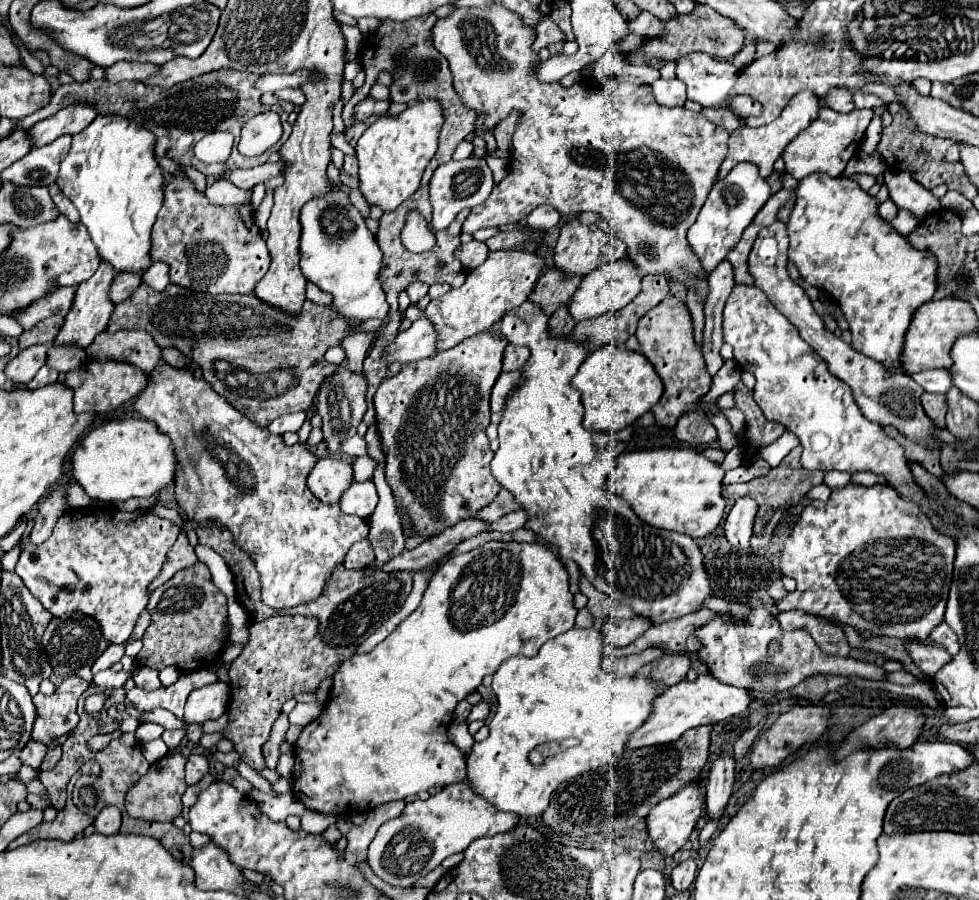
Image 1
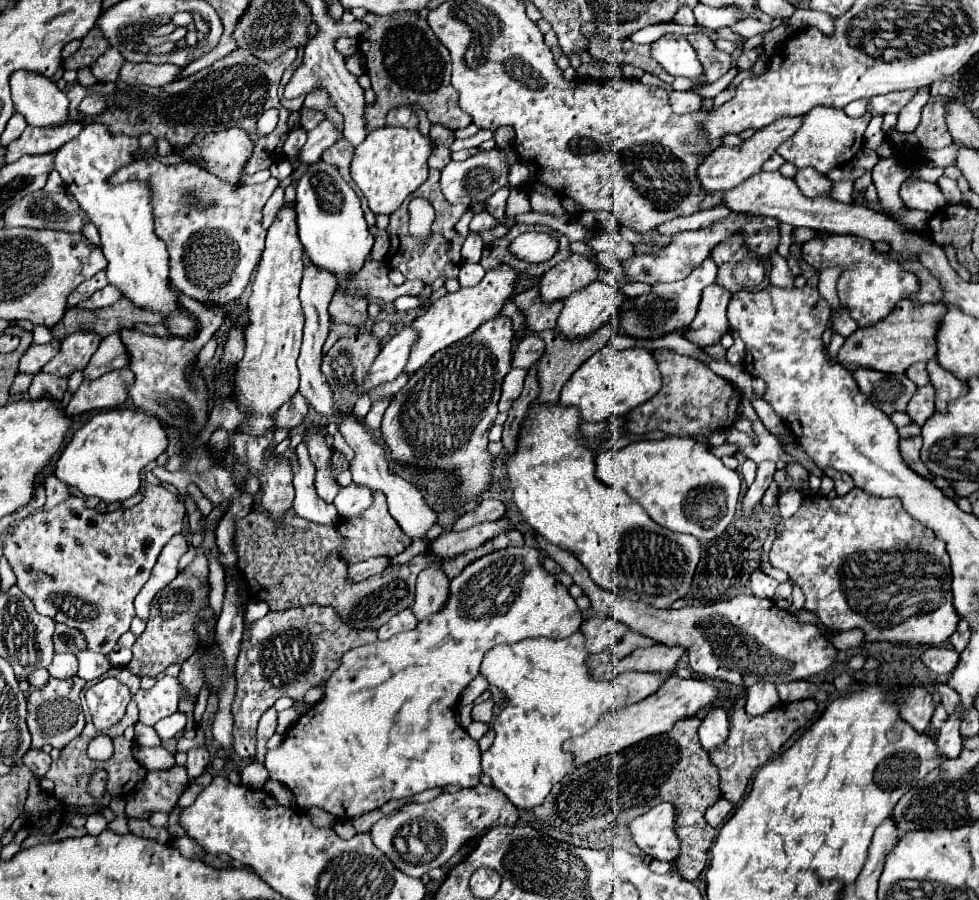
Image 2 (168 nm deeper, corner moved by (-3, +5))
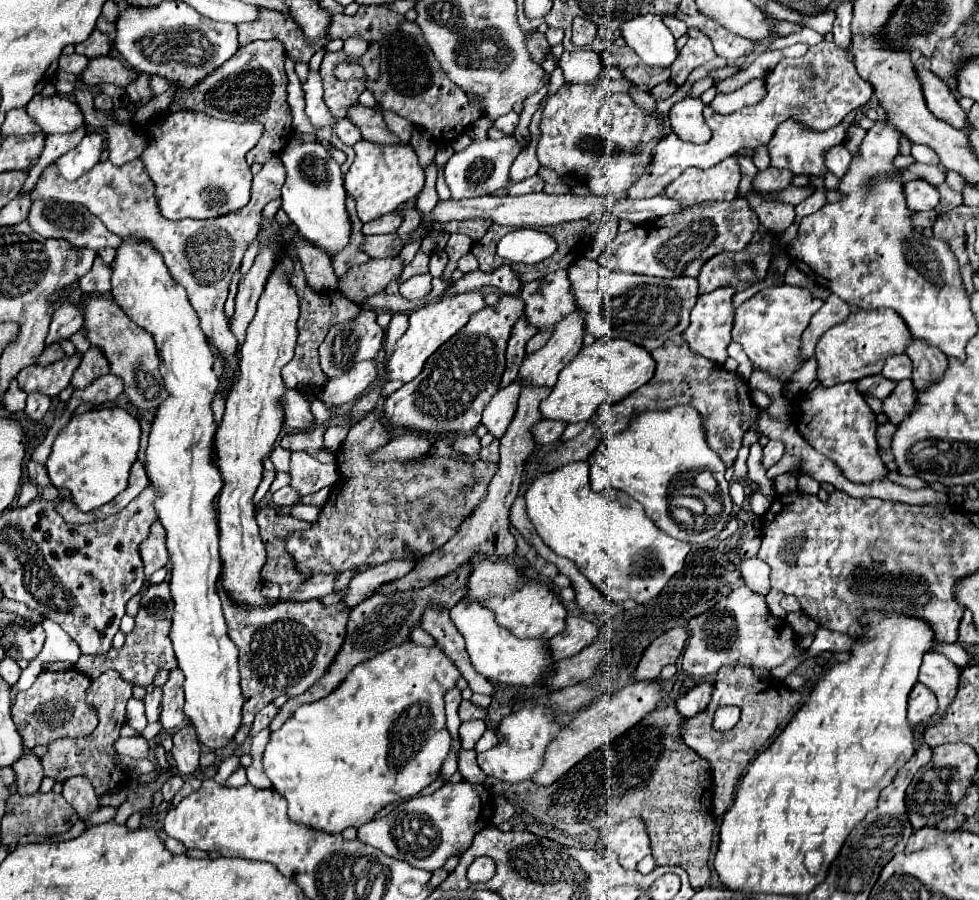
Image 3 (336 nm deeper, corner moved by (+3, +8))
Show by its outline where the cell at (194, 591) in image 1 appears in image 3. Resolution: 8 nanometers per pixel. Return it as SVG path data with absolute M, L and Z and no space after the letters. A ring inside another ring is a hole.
M162 581L158 585L150 585L148 591L142 595L134 631L126 637L126 643L122 645L122 649L112 647L108 653L102 653L102 655L82 655L74 667L80 673L86 673L90 679L98 677L102 671L116 669L122 673L122 677L126 677L126 681L130 681L132 685L142 685L142 687L148 687L160 669L168 669L168 671L176 669L178 661L174 657L172 641L168 637L170 617L174 609L174 601L170 597L168 587L170 587L168 581Z

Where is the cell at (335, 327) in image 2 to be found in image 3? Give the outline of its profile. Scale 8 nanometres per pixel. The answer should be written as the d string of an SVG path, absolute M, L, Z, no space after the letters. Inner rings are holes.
M294 257L294 275L292 275L292 285L296 287L296 293L300 297L300 319L298 319L298 345L296 345L296 355L294 359L282 369L282 377L290 389L308 389L308 387L320 387L328 381L328 377L322 373L320 363L318 363L318 347L324 341L326 333L330 331L332 325L342 323L342 321L352 321L358 313L360 307L352 303L350 299L342 297L338 291L328 291L328 293L316 293L312 291L302 275L302 269L298 265L298 259Z

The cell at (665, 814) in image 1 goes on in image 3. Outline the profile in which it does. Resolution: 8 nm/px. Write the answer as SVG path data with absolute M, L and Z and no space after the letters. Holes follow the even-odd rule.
M632 817L602 829L602 839L608 851L618 855L624 869L636 869L638 861L652 853L646 823L640 817Z

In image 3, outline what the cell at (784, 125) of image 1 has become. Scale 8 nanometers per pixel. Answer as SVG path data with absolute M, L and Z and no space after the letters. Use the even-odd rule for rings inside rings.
M730 155L714 165L714 169L686 169L664 189L664 195L680 201L682 205L694 205L702 201L730 201L736 197L738 183L738 155Z

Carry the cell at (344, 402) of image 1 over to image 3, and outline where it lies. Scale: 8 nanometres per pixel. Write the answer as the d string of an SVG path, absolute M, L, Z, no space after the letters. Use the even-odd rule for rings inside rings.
M362 311L354 321L334 325L328 331L326 339L320 345L320 367L328 379L340 377L344 371L350 371L358 361L370 359L370 355L378 355L378 351L382 349L382 339L384 339L384 331L376 323L376 313Z

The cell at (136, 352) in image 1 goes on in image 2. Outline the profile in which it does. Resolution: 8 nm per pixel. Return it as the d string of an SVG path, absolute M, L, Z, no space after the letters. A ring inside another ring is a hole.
M114 332L112 336L106 336L100 342L100 348L90 358L90 362L84 370L84 378L96 380L110 370L118 370L118 368L126 368L126 366L128 366L126 348L124 348L122 340L118 340L118 332Z

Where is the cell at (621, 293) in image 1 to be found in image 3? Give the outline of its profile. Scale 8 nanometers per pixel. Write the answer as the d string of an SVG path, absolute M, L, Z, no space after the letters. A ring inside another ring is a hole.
M576 309L576 313L570 313L570 317L564 317L554 325L550 341L540 351L524 359L520 379L524 383L552 387L564 365L568 365L582 349L584 333L584 313Z

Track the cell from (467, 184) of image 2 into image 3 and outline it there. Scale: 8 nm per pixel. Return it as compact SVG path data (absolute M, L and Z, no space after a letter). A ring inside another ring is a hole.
M514 135L502 137L498 141L492 141L492 139L478 141L478 143L472 143L468 149L464 149L460 153L454 153L448 159L446 171L444 171L446 185L450 187L452 199L466 199L466 197L490 195L490 193L494 193L496 189L502 189L502 187L508 187L510 195L541 192L544 189L545 182L537 174L534 177L530 177L530 179L518 181L518 183L508 177L508 169L506 169L506 155L508 155L508 151L520 151L518 141L516 141Z

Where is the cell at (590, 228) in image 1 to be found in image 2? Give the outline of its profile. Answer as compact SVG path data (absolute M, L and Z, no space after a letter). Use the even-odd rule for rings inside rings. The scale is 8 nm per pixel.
M572 254L568 260L560 262L540 278L538 288L540 288L542 302L550 304L554 300L566 300L570 294L594 282L596 276L598 270L594 262L582 258L580 254Z

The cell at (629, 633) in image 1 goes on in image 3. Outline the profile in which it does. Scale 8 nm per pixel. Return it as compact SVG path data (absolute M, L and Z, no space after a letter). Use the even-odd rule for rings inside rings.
M568 617L566 629L560 635L552 637L548 643L550 651L554 653L554 659L566 659L580 653L596 639L598 639L598 625L586 621L584 617Z

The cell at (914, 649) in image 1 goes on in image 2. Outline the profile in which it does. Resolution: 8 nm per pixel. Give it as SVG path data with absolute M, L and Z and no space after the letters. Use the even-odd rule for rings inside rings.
M940 646L940 648L926 648L924 650L924 654L920 656L920 660L924 662L924 666L932 672L932 674L938 674L938 676L942 676L942 674L950 674L954 668L956 668L956 664L958 664L958 652L954 650L954 648L944 648L944 646Z

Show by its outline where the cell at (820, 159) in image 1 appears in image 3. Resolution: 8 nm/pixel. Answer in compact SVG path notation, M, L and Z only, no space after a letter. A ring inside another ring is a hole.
M786 121L780 123L778 129L774 131L774 137L768 143L768 151L770 151L770 159L772 159L772 167L786 167L790 171L794 171L796 175L808 173L808 175L816 175L816 177L824 177L826 175L826 165L824 165L824 155L836 147L844 143L844 137L848 133L846 123L838 123L834 125L834 129L826 129L822 133L818 133L816 129L806 129L806 125L798 125L798 121Z

